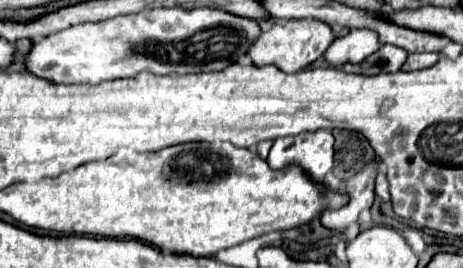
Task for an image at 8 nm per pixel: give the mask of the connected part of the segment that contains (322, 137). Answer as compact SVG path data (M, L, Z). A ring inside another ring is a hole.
M304 132L296 138L276 138L270 154L268 166L272 170L284 170L288 166L300 166L302 172L320 186L320 176L332 170L334 162L334 136L332 132Z

